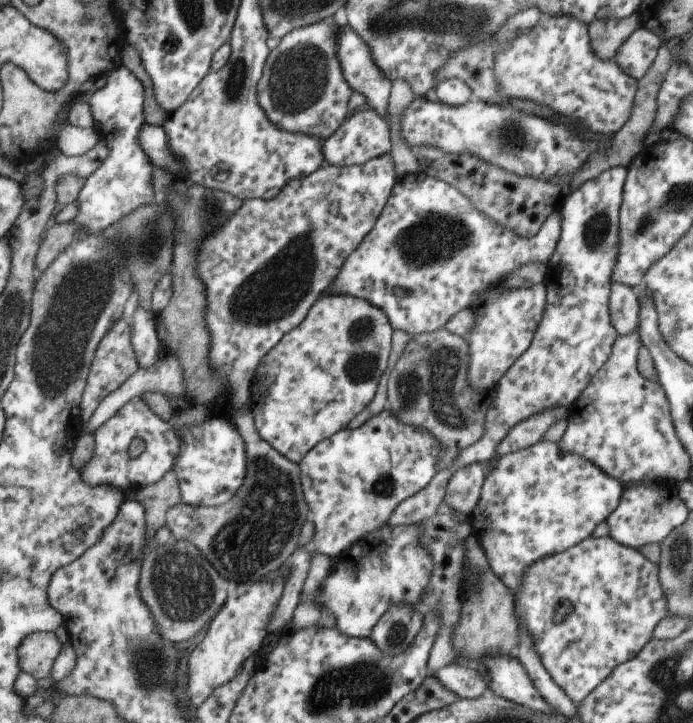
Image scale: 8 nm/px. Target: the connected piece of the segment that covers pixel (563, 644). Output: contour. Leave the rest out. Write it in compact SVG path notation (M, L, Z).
M590 536L581 543L571 546L568 550L538 559L536 563L532 563L525 570L521 580L523 581L522 589L518 589L513 594L517 623L518 619L522 617L521 622L532 637L534 650L540 657L542 666L552 677L552 680L570 697L570 700L577 704L581 703L594 688L598 687L614 668L634 658L648 644L648 641L653 638L653 632L657 624L669 614L665 592L660 584L659 565L644 557L638 549L624 546L610 536L598 538Z

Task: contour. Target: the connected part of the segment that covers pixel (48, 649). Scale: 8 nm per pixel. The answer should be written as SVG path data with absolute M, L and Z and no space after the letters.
M38 631L26 636L20 644L20 667L41 682L50 681L53 667L64 645L55 631Z

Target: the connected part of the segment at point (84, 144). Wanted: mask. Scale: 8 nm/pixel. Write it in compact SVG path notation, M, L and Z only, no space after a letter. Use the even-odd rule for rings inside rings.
M68 123L56 138L55 151L77 157L92 150L97 142L98 132L94 128L82 128Z

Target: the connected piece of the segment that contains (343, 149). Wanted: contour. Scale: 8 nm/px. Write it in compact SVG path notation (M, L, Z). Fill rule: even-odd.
M366 107L343 121L340 128L323 142L321 151L325 164L335 167L349 167L363 165L373 158L389 154L390 149L391 130L389 124L372 108Z

